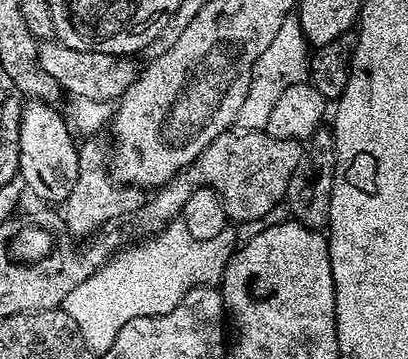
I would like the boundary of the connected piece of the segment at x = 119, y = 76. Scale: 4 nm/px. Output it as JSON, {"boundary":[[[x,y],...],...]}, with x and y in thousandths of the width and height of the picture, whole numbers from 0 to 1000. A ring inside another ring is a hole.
{"boundary":[[[142,109],[96,114],[96,173],[100,187],[130,220],[140,220],[147,251],[157,262],[176,259],[203,281],[272,281],[289,284],[292,273],[316,253],[346,201],[343,184],[331,184],[319,156],[250,148],[248,142],[189,142],[179,131],[157,125]]]}

